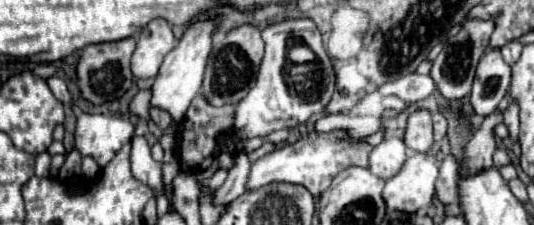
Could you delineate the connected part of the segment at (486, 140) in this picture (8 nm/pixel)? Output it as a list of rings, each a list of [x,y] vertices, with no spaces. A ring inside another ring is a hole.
[[[496,110],[490,116],[484,118],[482,126],[472,134],[468,140],[464,154],[462,154],[462,176],[470,178],[482,170],[488,170],[492,166],[492,154],[496,150],[496,138],[494,138],[494,126],[502,122],[502,114]]]

